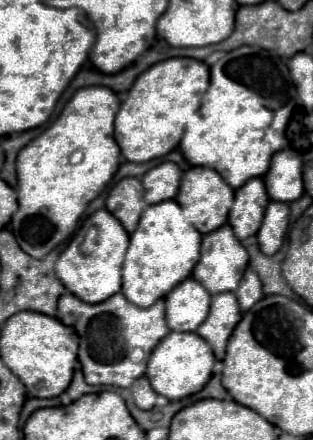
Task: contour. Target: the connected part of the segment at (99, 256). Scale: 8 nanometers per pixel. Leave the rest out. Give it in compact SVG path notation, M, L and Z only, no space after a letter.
M98 209L84 221L84 225L76 231L66 249L60 253L56 261L56 275L72 295L80 297L80 301L106 301L108 297L112 297L112 293L120 293L120 271L124 267L126 251L130 247L130 235L132 233L124 231L120 221L112 217L112 213L108 213L106 209Z

